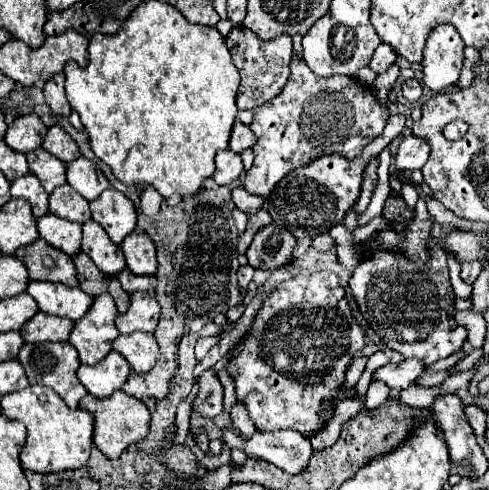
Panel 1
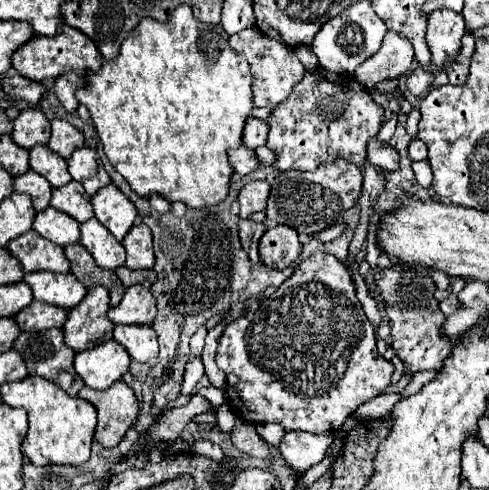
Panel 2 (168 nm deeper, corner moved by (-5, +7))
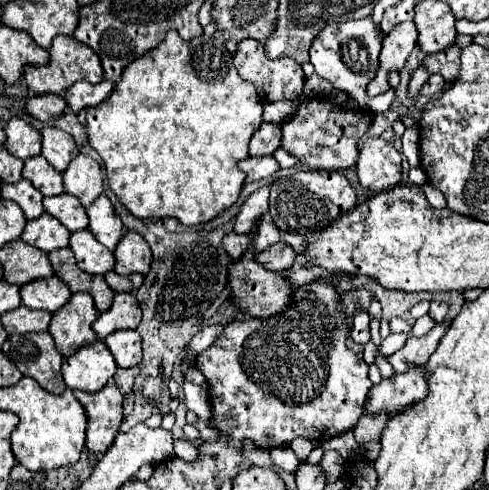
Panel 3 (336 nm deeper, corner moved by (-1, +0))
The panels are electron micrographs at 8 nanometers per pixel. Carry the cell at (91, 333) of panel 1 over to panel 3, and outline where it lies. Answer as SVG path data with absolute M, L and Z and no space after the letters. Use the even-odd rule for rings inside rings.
M74 293L66 305L52 313L52 321L48 325L48 333L54 337L56 349L64 357L70 357L82 345L98 341L92 331L96 317L98 311L92 307L92 295Z

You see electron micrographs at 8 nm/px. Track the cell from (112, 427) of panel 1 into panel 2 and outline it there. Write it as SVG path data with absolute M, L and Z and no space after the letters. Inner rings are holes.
M116 382L106 390L92 390L84 386L78 396L94 404L98 410L96 440L104 448L116 448L126 430L132 428L140 416L140 402L132 388L124 382Z

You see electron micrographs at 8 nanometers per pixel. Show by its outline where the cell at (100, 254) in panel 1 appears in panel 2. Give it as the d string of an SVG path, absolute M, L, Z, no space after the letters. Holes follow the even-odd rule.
M96 218L82 222L80 228L82 246L92 254L94 262L104 270L116 270L126 262L124 246L104 228Z

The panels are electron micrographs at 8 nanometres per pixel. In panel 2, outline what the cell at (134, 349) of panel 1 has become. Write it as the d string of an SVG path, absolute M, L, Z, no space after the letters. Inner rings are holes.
M116 326L114 340L120 342L136 362L154 362L158 356L158 336L152 326Z

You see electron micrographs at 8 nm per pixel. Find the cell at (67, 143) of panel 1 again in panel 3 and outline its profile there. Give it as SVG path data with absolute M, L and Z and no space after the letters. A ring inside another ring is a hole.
M44 127L42 131L42 157L56 169L64 171L68 163L78 155L78 147L74 139L56 127Z

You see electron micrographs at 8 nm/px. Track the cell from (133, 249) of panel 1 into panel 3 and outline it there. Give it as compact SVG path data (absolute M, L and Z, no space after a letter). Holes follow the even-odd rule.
M128 231L122 235L118 247L114 249L116 265L114 271L118 275L132 275L132 273L148 273L148 267L152 263L152 253L148 243L144 241L142 235Z

